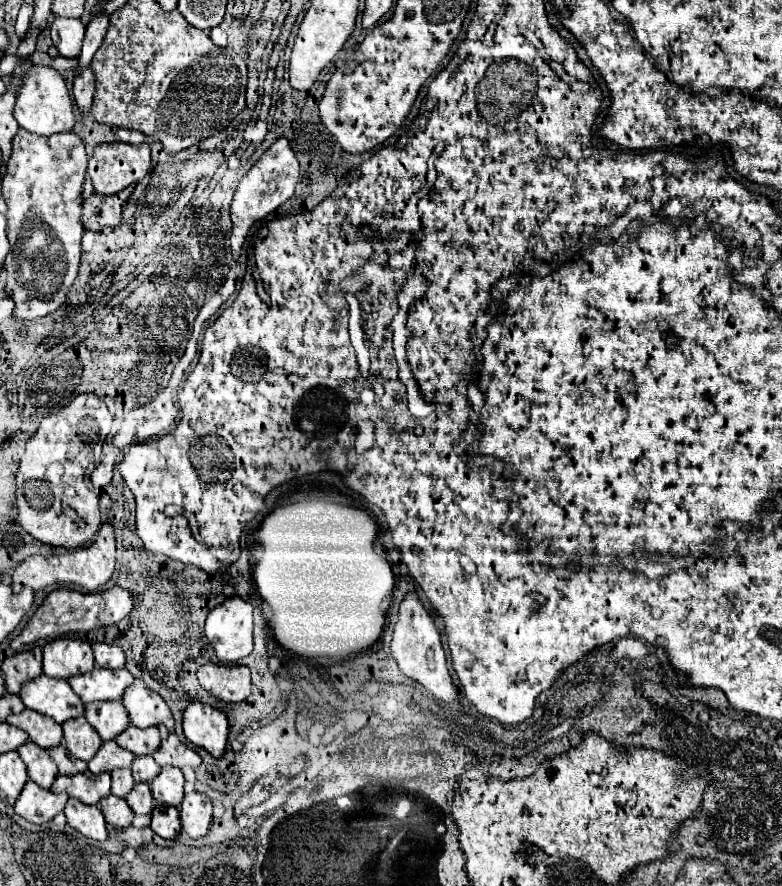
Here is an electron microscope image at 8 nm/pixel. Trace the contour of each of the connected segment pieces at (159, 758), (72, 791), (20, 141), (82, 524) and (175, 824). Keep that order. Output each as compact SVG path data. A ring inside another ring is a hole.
M162 730L162 742L152 756L160 766L176 766L176 768L184 768L184 766L198 768L202 762L194 748L186 746L184 742L178 740L176 734L170 734L166 730Z
M80 772L74 776L58 774L52 788L52 792L66 792L72 798L82 800L84 804L98 804L100 798L110 794L110 774L92 774L92 772Z
M18 130L14 138L8 172L2 178L2 196L8 204L10 240L10 254L4 262L4 270L8 272L4 290L14 300L12 316L16 320L44 318L66 302L80 264L80 240L84 234L84 228L80 228L80 192L86 164L88 154L84 142L74 132L32 136L30 132ZM22 230L32 232L26 232L26 236L18 240ZM32 234L42 236L40 248L30 246L28 240Z
M80 394L58 414L42 420L38 432L26 442L26 452L16 476L18 522L36 540L68 550L84 546L102 526L98 494L86 482L86 470L94 462L92 446L104 444L112 416L94 394Z
M156 806L152 810L150 828L162 838L174 838L180 832L180 816L174 806Z

